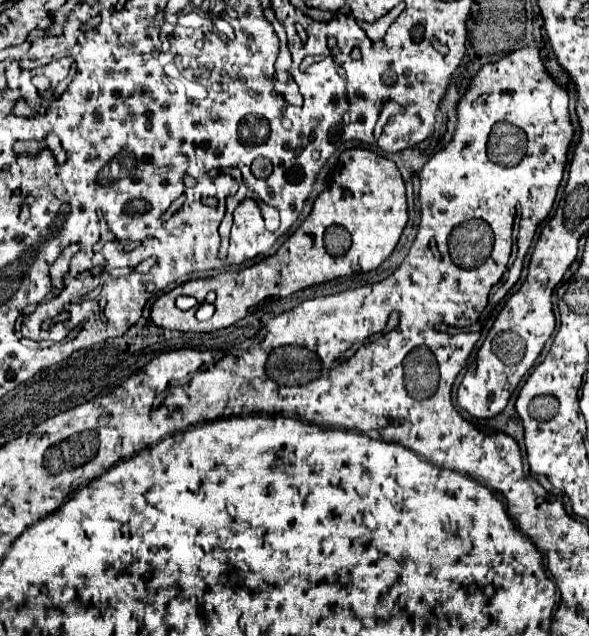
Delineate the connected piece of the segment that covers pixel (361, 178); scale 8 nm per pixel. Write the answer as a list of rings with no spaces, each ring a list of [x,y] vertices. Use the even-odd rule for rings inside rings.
[[[347,149],[339,157],[341,169],[333,175],[333,181],[313,201],[309,217],[297,227],[297,231],[279,247],[279,251],[239,273],[219,273],[209,279],[191,279],[173,291],[161,295],[151,309],[151,321],[161,329],[177,329],[182,332],[214,332],[229,327],[245,315],[258,310],[259,304],[268,298],[284,298],[311,285],[331,281],[335,277],[353,275],[357,271],[377,269],[395,249],[403,227],[407,223],[405,185],[397,165],[369,149]],[[329,225],[343,225],[351,233],[351,249],[345,255],[333,257],[323,247],[323,233]],[[209,291],[217,293],[215,313],[209,321],[195,317],[197,307],[181,311],[175,305],[179,295],[191,295],[203,299]]]

